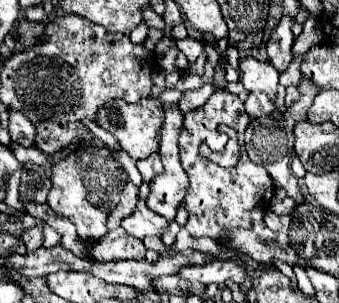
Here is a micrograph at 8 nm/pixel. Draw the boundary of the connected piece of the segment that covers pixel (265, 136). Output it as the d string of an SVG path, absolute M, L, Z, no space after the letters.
M302 79L298 89L302 91L302 97L300 97L300 101L294 103L294 107L290 111L286 111L282 115L276 115L276 117L254 119L246 127L244 145L246 145L250 161L262 165L270 173L270 177L276 181L276 185L282 187L286 191L286 195L296 201L296 205L302 205L306 201L304 193L302 193L302 187L298 185L298 179L290 171L290 161L292 161L292 153L294 153L294 125L296 125L296 121L304 121L306 119L306 111L310 107L314 95L318 93L318 89L316 89L316 85L310 79Z

